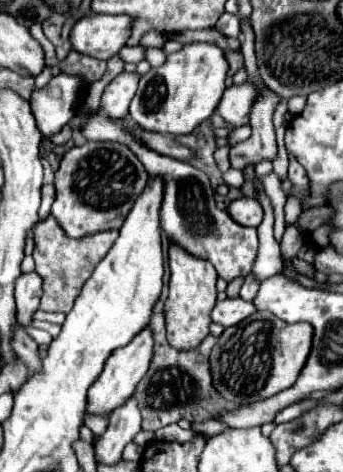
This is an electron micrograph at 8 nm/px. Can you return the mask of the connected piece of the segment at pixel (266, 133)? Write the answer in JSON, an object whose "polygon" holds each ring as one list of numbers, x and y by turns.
{"polygon":[[256,81,256,83,260,87,260,97,254,103,252,113,250,113,252,135,246,141,230,147,230,165,240,171,244,171,248,165,256,165,258,159,274,161,278,155,272,113,274,113,274,107,278,105,280,97,274,95,260,81]]}

